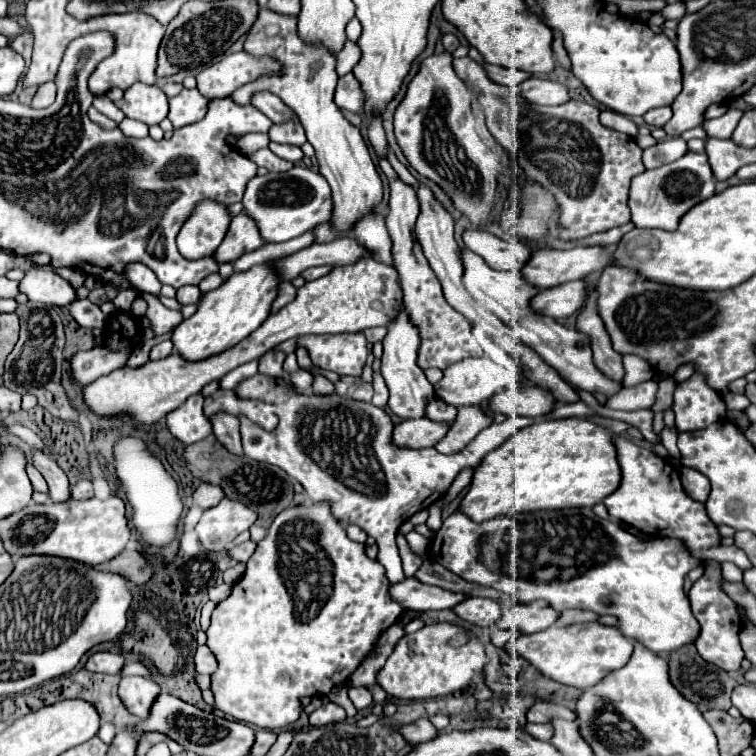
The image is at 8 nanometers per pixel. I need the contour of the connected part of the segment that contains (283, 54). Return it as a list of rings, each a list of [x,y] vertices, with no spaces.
[[[261,9],[255,25],[251,27],[245,51],[253,57],[271,57],[281,63],[279,75],[263,75],[255,79],[255,83],[247,84],[237,89],[231,95],[233,101],[239,105],[250,104],[255,91],[271,91],[281,101],[295,111],[299,117],[307,141],[313,145],[319,171],[327,179],[331,187],[331,199],[333,199],[333,215],[329,225],[339,231],[351,231],[357,221],[361,221],[365,215],[377,211],[379,203],[383,201],[383,183],[379,173],[375,171],[375,165],[371,161],[369,149],[359,133],[357,127],[353,127],[341,111],[335,107],[333,93],[337,85],[337,73],[335,73],[335,57],[325,51],[323,47],[311,49],[307,43],[303,43],[297,37],[297,19],[273,13],[269,9]]]

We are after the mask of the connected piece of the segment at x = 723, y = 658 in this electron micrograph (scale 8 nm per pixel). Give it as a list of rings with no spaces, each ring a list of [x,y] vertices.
[[[707,561],[703,577],[697,583],[693,583],[693,587],[689,591],[689,601],[691,601],[693,615],[701,625],[699,637],[695,639],[695,647],[707,663],[713,663],[713,665],[717,665],[725,671],[737,671],[741,667],[743,657],[745,657],[743,649],[741,649],[741,641],[739,641],[743,621],[739,617],[737,605],[723,593],[719,573],[721,573],[719,563],[717,561]]]

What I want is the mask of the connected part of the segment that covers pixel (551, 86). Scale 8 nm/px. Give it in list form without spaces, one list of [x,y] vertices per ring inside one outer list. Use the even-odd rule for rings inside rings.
[[[531,77],[521,85],[521,95],[535,105],[563,105],[569,101],[569,91],[565,85],[541,79],[541,77]]]

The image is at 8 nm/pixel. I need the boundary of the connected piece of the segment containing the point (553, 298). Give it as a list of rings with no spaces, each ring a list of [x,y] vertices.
[[[579,279],[579,281],[569,281],[563,285],[539,291],[537,297],[531,301],[531,307],[537,313],[549,315],[553,319],[561,319],[581,311],[587,297],[589,297],[587,283]]]

